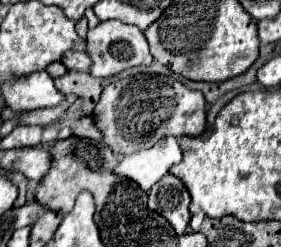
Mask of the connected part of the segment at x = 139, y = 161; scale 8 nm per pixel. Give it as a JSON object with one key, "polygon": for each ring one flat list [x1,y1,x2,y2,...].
{"polygon":[[164,137,150,149,140,149,132,155,124,155,114,173,136,181,144,191,150,191,152,185,156,185,172,165,180,163,180,157,182,153,178,139]]}

